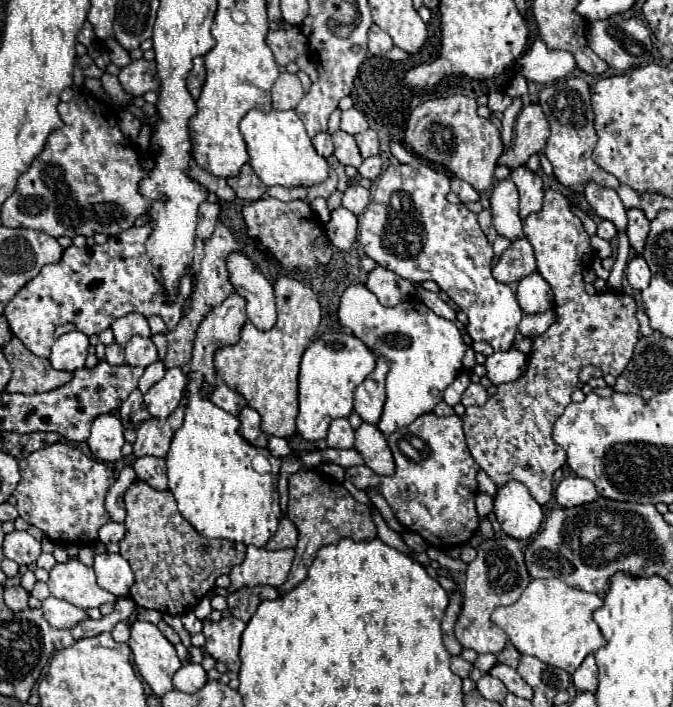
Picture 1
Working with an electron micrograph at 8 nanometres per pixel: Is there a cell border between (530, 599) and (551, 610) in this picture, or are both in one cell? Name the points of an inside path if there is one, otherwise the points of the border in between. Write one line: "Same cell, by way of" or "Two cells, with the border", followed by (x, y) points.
Same cell, by way of (540, 607)

